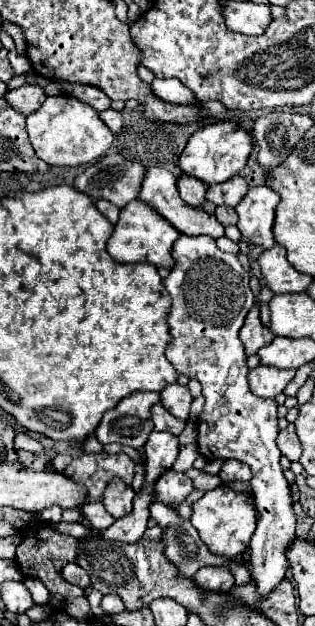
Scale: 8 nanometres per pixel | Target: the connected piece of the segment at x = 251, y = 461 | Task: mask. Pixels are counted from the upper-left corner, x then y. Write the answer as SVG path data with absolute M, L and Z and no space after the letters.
M183 234L173 244L171 256L175 258L175 268L171 270L171 274L167 276L167 280L163 284L165 284L171 300L173 300L173 306L167 314L167 324L171 328L173 340L167 344L165 358L173 364L173 368L179 374L183 374L187 378L195 378L203 386L205 406L203 406L203 412L199 414L199 420L197 420L199 452L209 462L215 460L215 458L237 458L237 460L245 462L253 472L251 490L253 490L255 504L257 504L257 510L259 510L259 522L257 522L257 530L255 530L255 534L251 538L251 544L249 544L249 550L251 550L249 572L251 572L251 578L257 582L259 594L263 596L263 594L271 592L273 588L277 588L277 584L285 576L287 548L291 546L291 540L297 538L297 534L295 534L297 518L295 518L295 512L291 508L289 482L285 480L283 470L279 466L281 452L275 444L275 438L279 434L277 402L273 398L253 396L249 386L247 386L249 368L245 364L247 356L245 356L243 344L239 340L239 330L243 326L243 320L245 320L247 312L255 304L255 296L249 288L249 274L243 268L243 264L237 260L235 254L221 252L211 236L185 236Z

